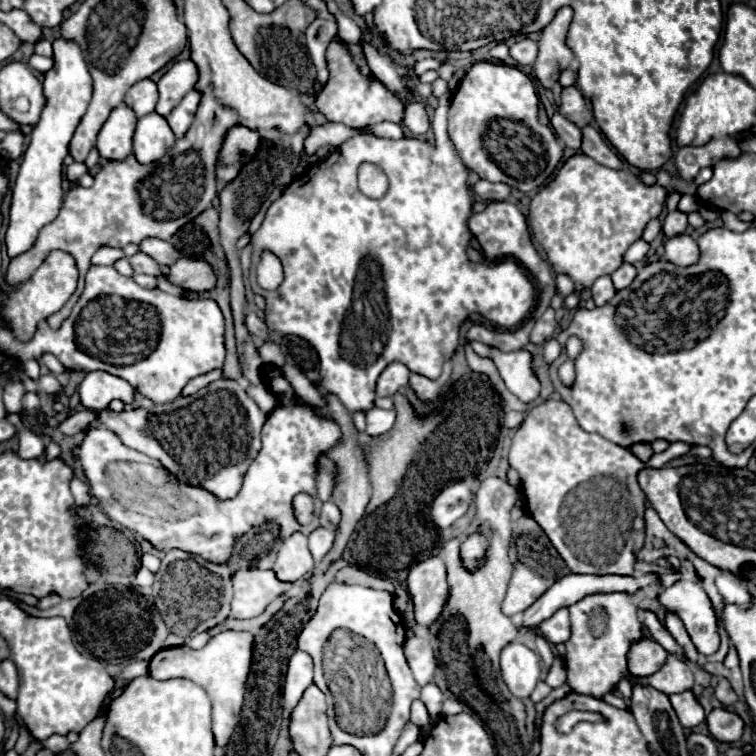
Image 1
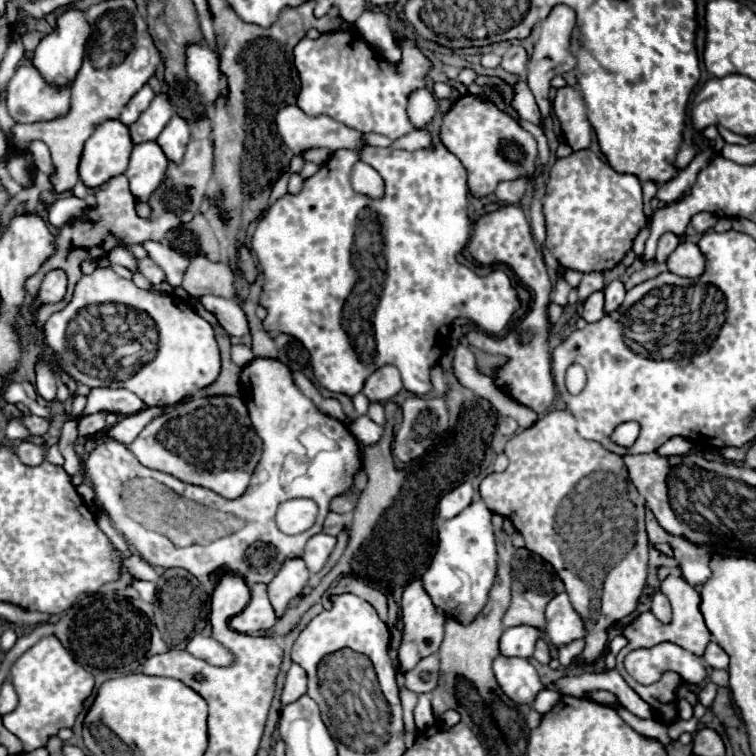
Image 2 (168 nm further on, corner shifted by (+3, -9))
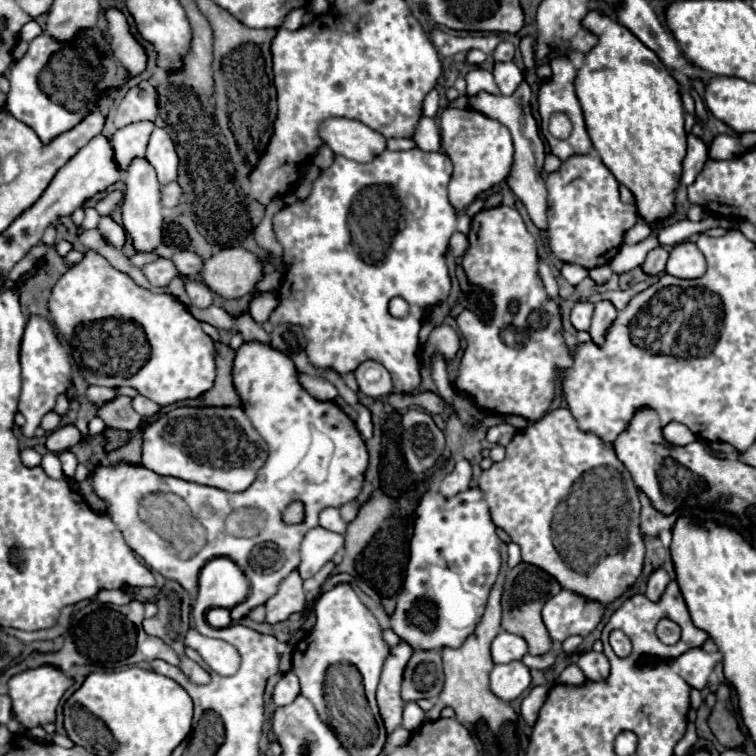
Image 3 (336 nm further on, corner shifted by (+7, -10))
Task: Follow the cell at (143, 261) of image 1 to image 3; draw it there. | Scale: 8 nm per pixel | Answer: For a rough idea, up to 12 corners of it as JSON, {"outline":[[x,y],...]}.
{"outline":[[158,258],[142,268],[152,286],[168,286],[176,278],[172,260]]}

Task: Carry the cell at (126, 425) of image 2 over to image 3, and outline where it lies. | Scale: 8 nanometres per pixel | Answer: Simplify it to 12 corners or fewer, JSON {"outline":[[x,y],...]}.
{"outline":[[76,426],[54,430],[46,438],[46,448],[60,454],[82,440]]}

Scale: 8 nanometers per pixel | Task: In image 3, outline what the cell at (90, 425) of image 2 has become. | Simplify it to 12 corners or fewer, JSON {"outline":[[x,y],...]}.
{"outline":[[130,396],[98,408],[98,416],[114,428],[140,430],[144,418]]}

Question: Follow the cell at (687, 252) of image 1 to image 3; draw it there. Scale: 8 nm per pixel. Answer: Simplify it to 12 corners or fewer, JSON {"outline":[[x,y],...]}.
{"outline":[[682,242],[670,252],[666,272],[700,278],[706,260],[696,244]]}

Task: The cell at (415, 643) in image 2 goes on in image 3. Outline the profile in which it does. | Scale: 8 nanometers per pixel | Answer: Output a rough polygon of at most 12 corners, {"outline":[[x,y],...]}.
{"outline":[[392,648],[382,668],[376,702],[388,736],[402,724],[404,666],[414,650]]}

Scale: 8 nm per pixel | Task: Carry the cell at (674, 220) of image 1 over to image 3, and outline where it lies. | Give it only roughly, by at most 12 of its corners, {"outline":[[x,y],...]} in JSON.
{"outline":[[664,248],[648,252],[642,270],[648,276],[664,272],[668,252]]}

